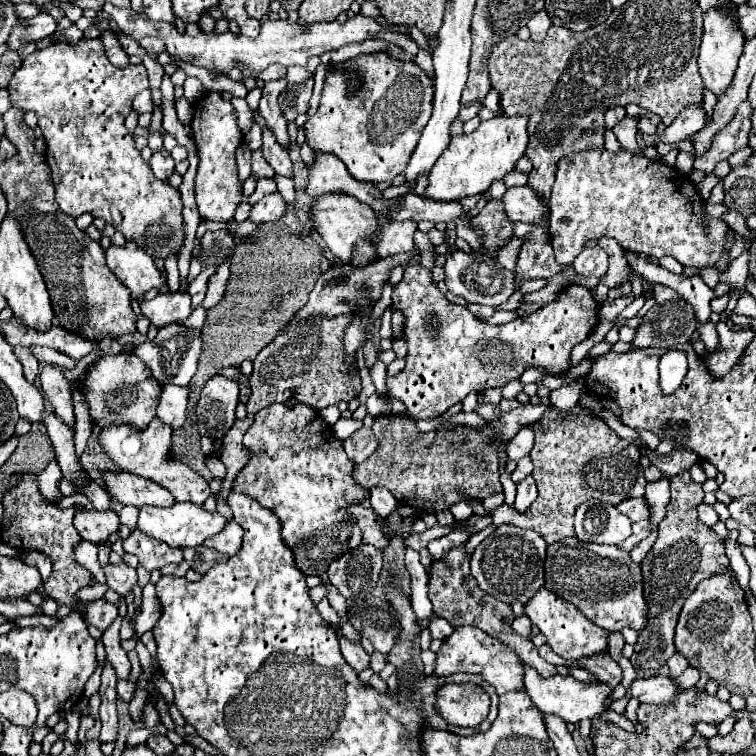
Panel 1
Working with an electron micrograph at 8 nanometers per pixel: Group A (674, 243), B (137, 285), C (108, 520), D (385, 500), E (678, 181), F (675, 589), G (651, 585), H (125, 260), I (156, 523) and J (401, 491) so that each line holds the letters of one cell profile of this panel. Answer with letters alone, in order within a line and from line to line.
A E
B H
C
D
F G
I
J

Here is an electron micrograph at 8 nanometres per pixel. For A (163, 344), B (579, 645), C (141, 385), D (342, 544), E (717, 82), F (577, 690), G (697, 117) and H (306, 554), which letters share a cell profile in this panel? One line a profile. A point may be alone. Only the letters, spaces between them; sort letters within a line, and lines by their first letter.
A
B
C
D H
E
F
G

